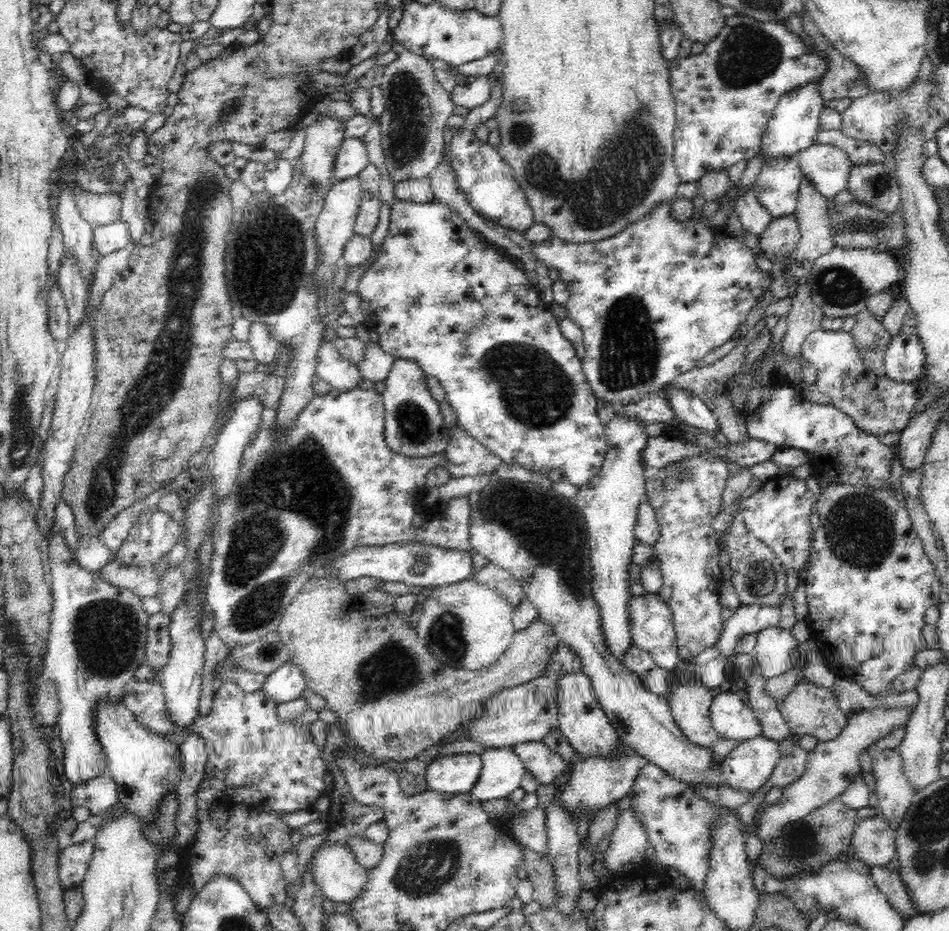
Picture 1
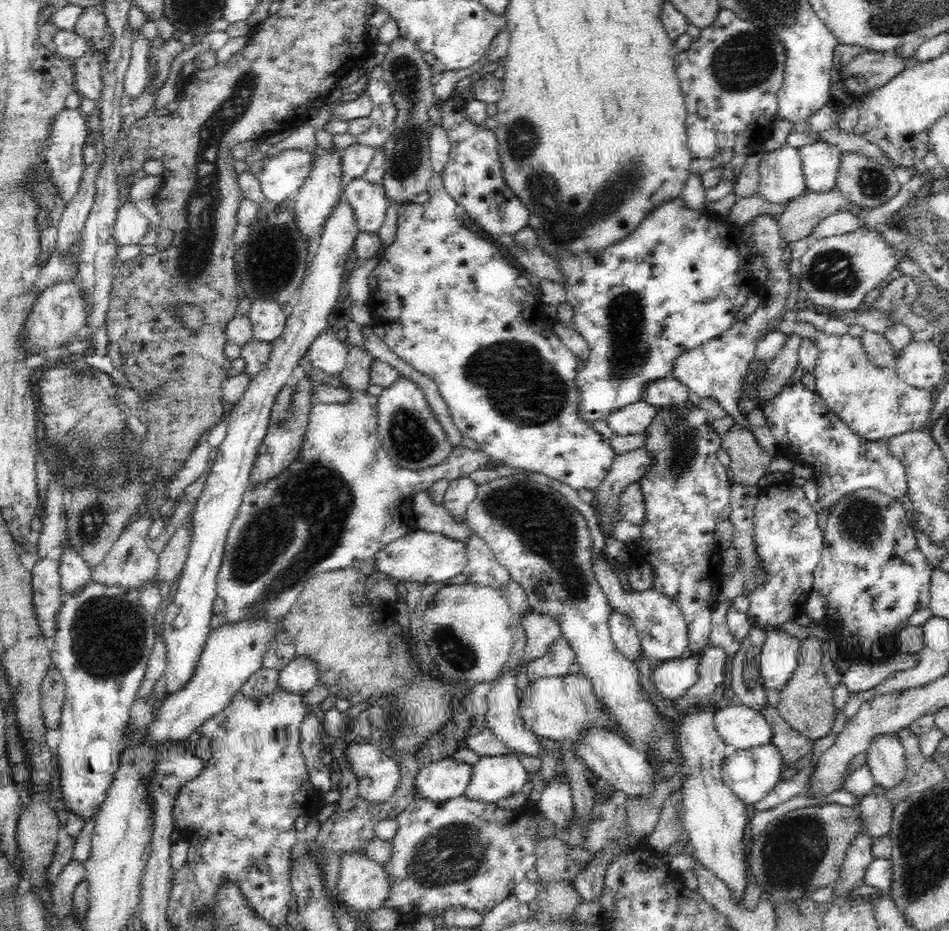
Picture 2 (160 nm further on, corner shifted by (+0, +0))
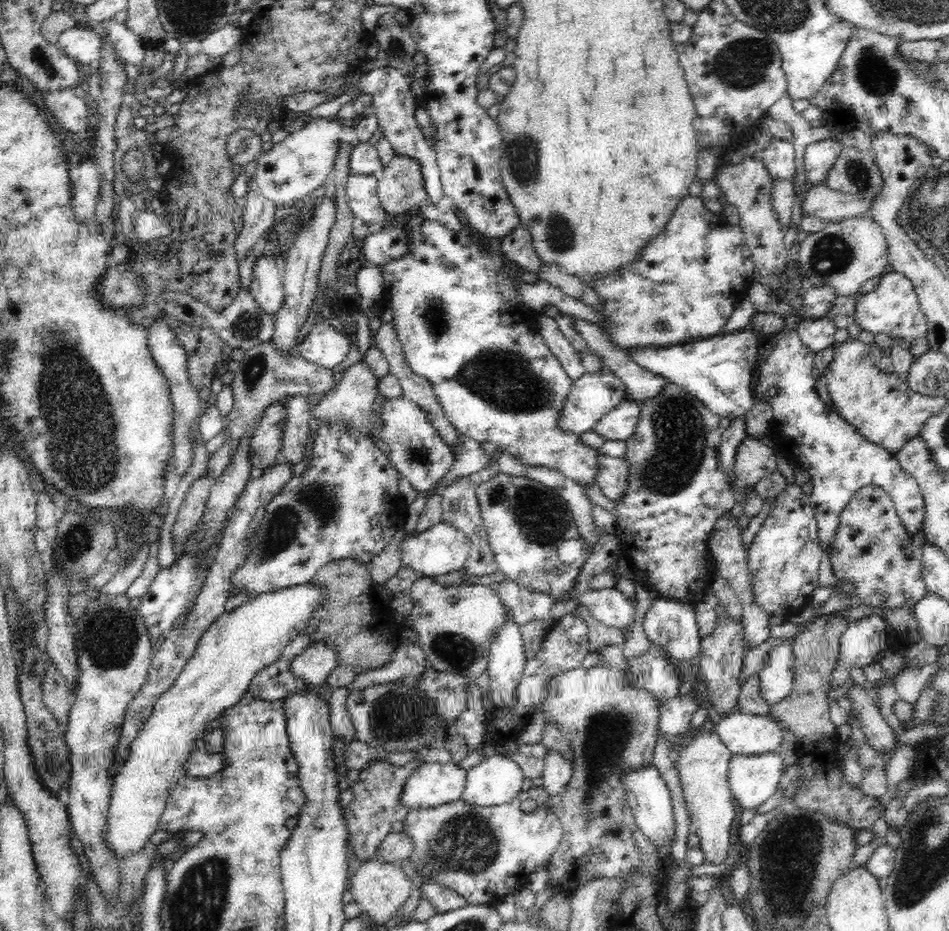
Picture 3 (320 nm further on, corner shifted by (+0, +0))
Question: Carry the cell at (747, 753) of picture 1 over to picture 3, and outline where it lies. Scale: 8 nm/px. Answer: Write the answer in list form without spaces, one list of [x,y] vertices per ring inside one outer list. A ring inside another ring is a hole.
[[[776,752],[733,755],[729,764],[728,780],[734,800],[742,810],[757,809],[778,790],[780,776],[785,771],[782,764],[782,756]]]

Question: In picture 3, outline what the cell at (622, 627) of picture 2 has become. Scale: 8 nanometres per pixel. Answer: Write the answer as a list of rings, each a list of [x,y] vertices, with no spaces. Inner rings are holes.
[[[616,587],[602,590],[588,589],[580,596],[580,605],[585,607],[594,619],[608,628],[630,633],[634,623],[635,608]]]

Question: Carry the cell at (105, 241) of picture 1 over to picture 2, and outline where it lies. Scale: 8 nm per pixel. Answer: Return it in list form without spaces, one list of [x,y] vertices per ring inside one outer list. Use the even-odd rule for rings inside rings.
[[[126,202],[119,207],[114,224],[114,236],[119,246],[139,244],[148,232],[149,221],[136,209],[133,203]]]

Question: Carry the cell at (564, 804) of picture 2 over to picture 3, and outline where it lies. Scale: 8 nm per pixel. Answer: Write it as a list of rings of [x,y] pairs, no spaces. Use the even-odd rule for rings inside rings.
[[[548,749],[548,754],[543,759],[543,784],[548,796],[564,792],[573,773],[573,764],[568,757],[554,749]]]

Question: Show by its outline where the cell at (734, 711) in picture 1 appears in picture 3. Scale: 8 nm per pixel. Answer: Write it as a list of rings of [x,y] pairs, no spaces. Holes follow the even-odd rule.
[[[747,711],[730,712],[714,720],[713,728],[733,755],[776,752],[784,742],[781,726]]]

